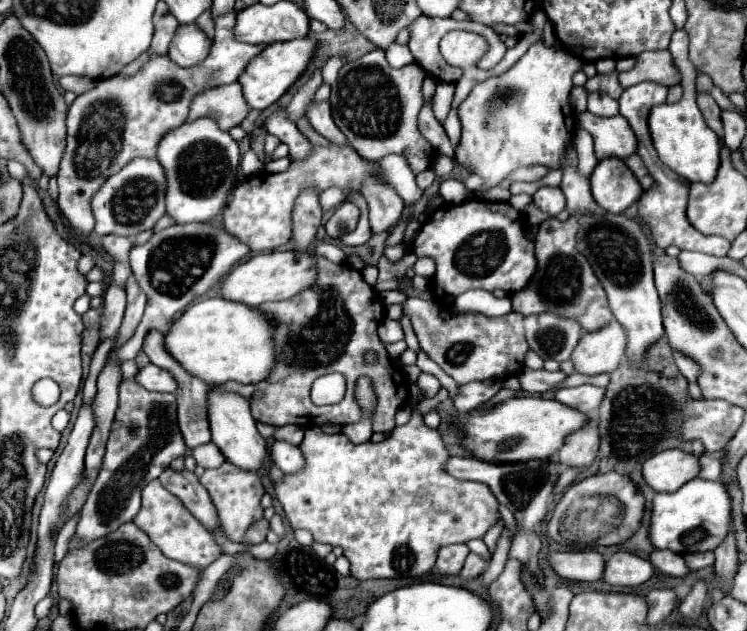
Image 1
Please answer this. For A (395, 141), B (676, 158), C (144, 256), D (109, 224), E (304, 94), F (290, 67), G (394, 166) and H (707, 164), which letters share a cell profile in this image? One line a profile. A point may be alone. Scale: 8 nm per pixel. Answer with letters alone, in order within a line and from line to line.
A
B H
C
D
E
F
G

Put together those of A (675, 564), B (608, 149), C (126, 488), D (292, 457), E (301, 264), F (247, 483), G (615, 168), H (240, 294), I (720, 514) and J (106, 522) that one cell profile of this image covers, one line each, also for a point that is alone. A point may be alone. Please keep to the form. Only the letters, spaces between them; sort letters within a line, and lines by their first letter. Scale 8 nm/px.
A
B
C J
D
E H
F
G
I

